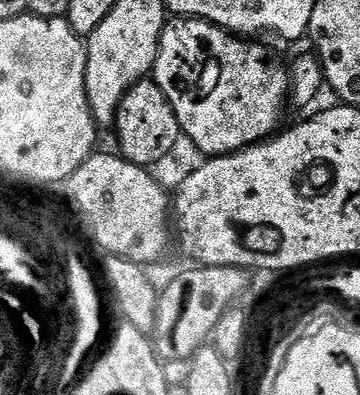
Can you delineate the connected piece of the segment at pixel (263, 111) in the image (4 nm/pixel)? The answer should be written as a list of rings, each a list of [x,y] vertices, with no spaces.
[[[173,17],[169,23],[167,23],[166,28],[164,31],[162,31],[161,36],[161,42],[160,46],[158,47],[158,57],[156,58],[156,62],[154,63],[154,71],[153,75],[156,77],[156,82],[160,86],[160,90],[164,90],[165,96],[169,100],[169,104],[173,108],[173,112],[177,116],[178,120],[178,127],[183,132],[183,135],[186,137],[186,135],[190,138],[191,142],[202,152],[204,153],[205,157],[213,158],[216,156],[224,156],[229,155],[231,152],[236,151],[242,151],[245,147],[250,147],[253,144],[260,144],[263,143],[268,137],[272,136],[274,133],[277,133],[279,131],[280,125],[278,125],[282,120],[282,115],[286,112],[286,100],[288,104],[288,97],[291,95],[292,92],[292,76],[291,73],[288,71],[287,65],[286,68],[284,65],[281,64],[278,60],[273,60],[272,57],[270,57],[270,52],[268,49],[265,48],[262,44],[253,44],[253,39],[250,38],[243,38],[241,35],[235,34],[227,29],[220,28],[216,24],[210,23],[208,20],[195,20],[193,18],[189,17]]]

